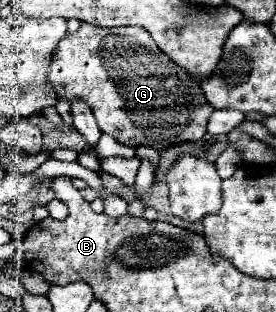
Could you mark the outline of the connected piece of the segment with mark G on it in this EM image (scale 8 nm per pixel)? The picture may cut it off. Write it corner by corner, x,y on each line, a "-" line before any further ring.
81,24
76,33
65,34
65,38
59,42
59,50
49,64
49,72
51,84
59,98
67,102
87,102
99,122
99,128
113,136
119,144
133,148
149,146
163,152
165,148
181,142
199,142
207,132
207,120
213,106
209,106
199,82
185,68
177,66
169,56
165,56
145,28
99,28

